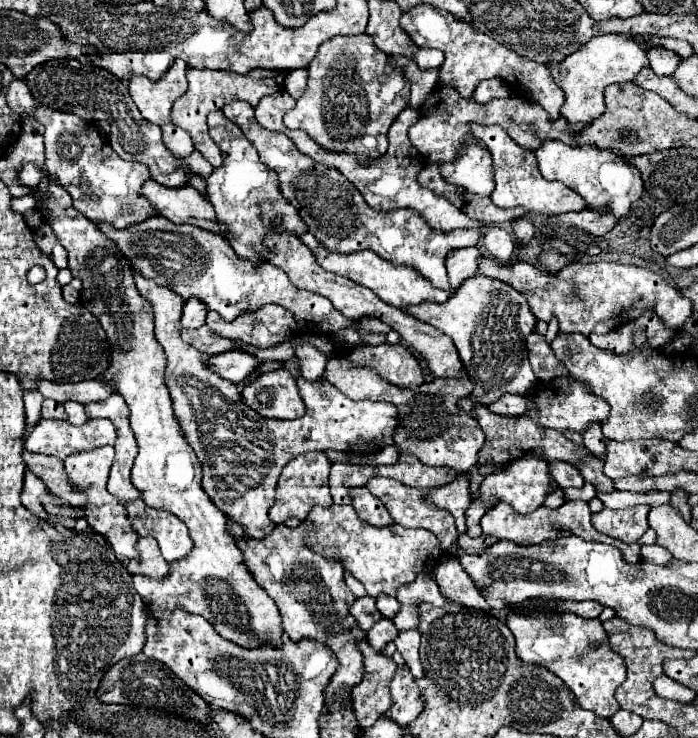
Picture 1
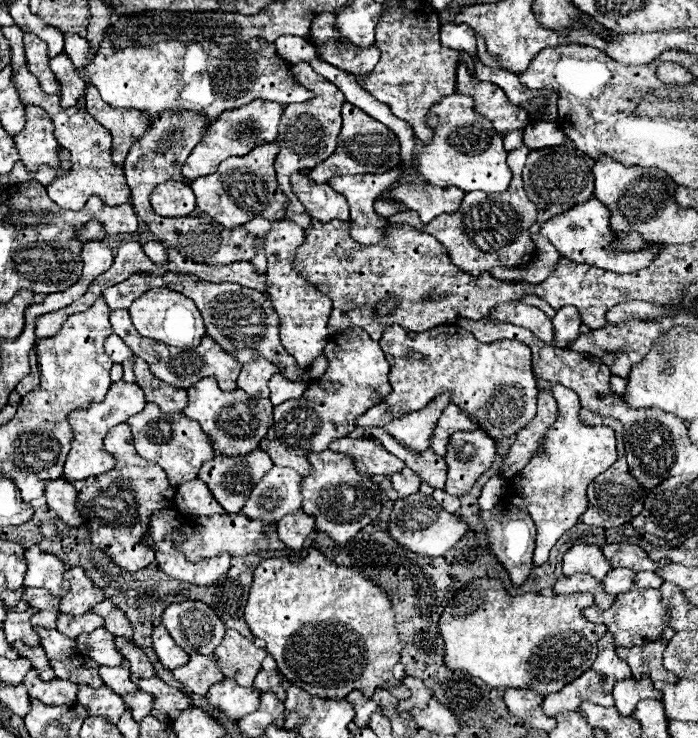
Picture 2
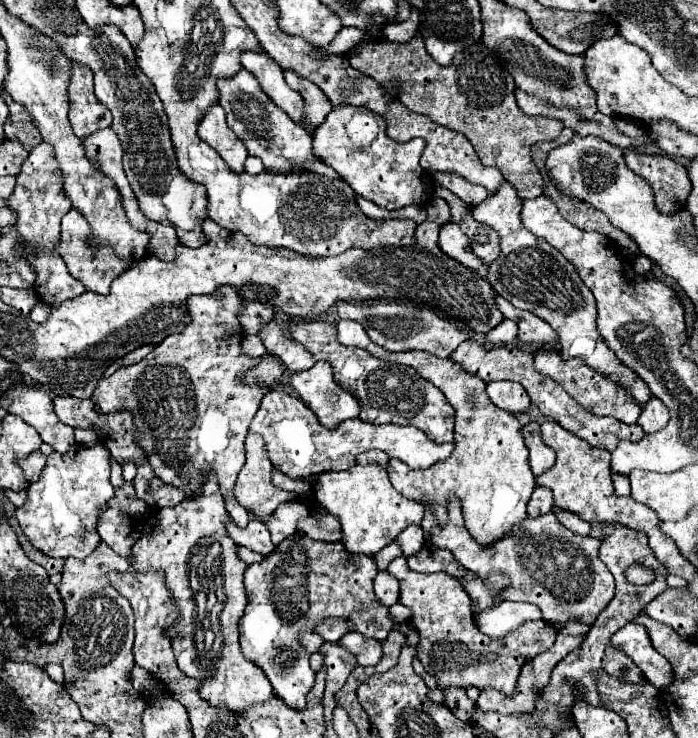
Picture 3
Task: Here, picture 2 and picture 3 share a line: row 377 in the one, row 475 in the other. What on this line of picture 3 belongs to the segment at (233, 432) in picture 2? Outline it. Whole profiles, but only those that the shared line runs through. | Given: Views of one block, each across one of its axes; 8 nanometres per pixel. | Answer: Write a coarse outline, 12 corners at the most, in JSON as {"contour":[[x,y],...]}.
{"contour":[[202,496],[158,508],[132,548],[164,572],[178,668],[214,708],[272,700],[240,652],[248,602],[230,516]]}

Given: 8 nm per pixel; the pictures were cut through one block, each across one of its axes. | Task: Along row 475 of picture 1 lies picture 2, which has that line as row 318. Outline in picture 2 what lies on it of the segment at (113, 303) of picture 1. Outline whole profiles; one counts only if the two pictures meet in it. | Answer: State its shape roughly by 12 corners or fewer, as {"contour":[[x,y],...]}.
{"contour":[[154,288],[132,306],[136,330],[170,346],[202,340],[202,316],[174,290]]}

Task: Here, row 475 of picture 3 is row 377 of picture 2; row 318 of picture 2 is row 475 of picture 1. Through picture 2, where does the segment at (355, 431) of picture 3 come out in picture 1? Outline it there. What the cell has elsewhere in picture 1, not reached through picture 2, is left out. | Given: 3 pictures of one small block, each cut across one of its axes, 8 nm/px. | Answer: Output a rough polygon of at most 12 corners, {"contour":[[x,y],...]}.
{"contour":[[138,272],[202,488],[246,536],[274,530],[278,476],[312,450],[372,454],[398,410],[300,378],[266,420],[180,340],[186,302]]}

